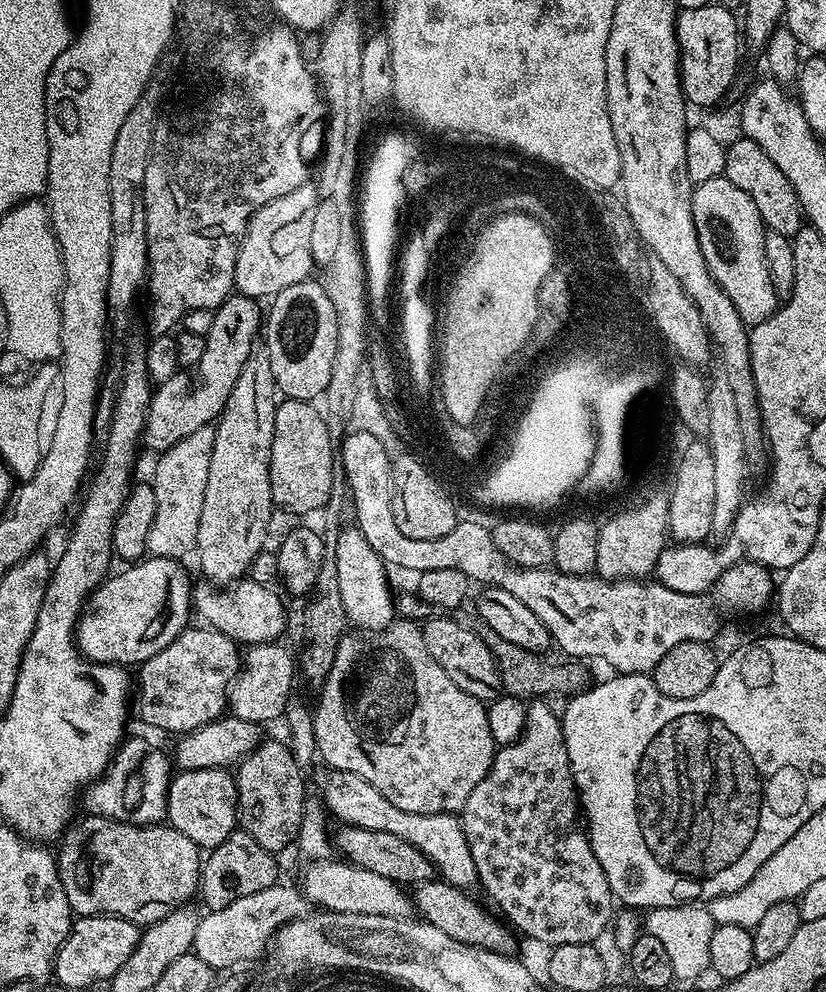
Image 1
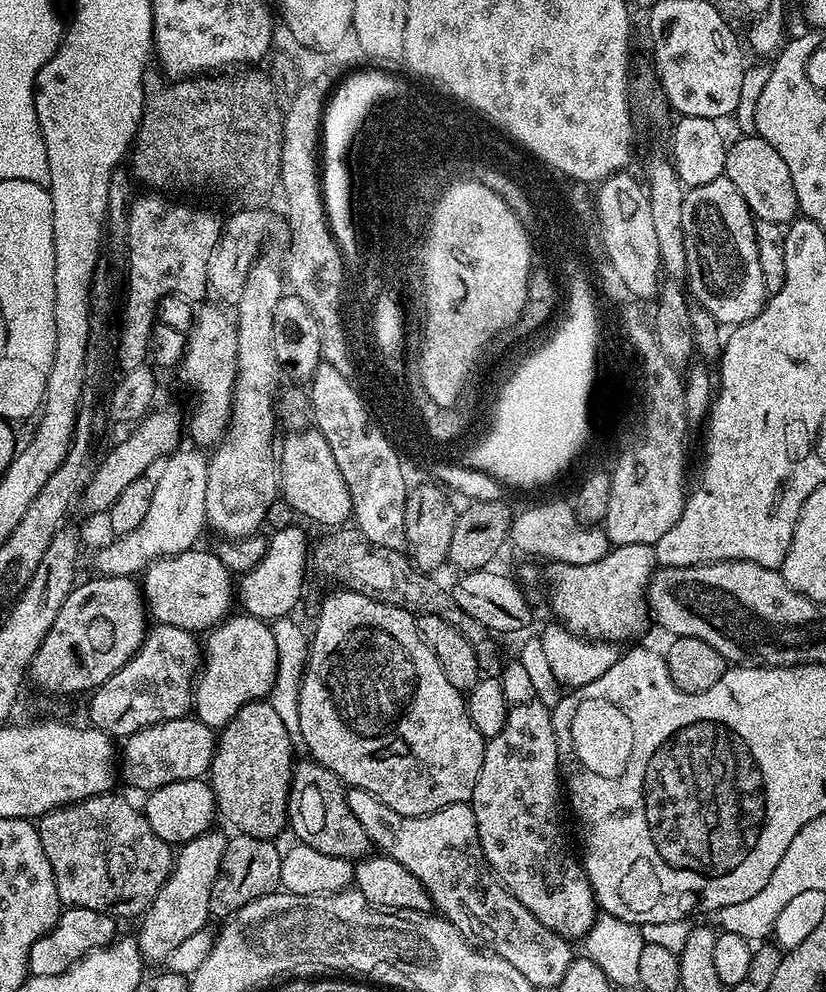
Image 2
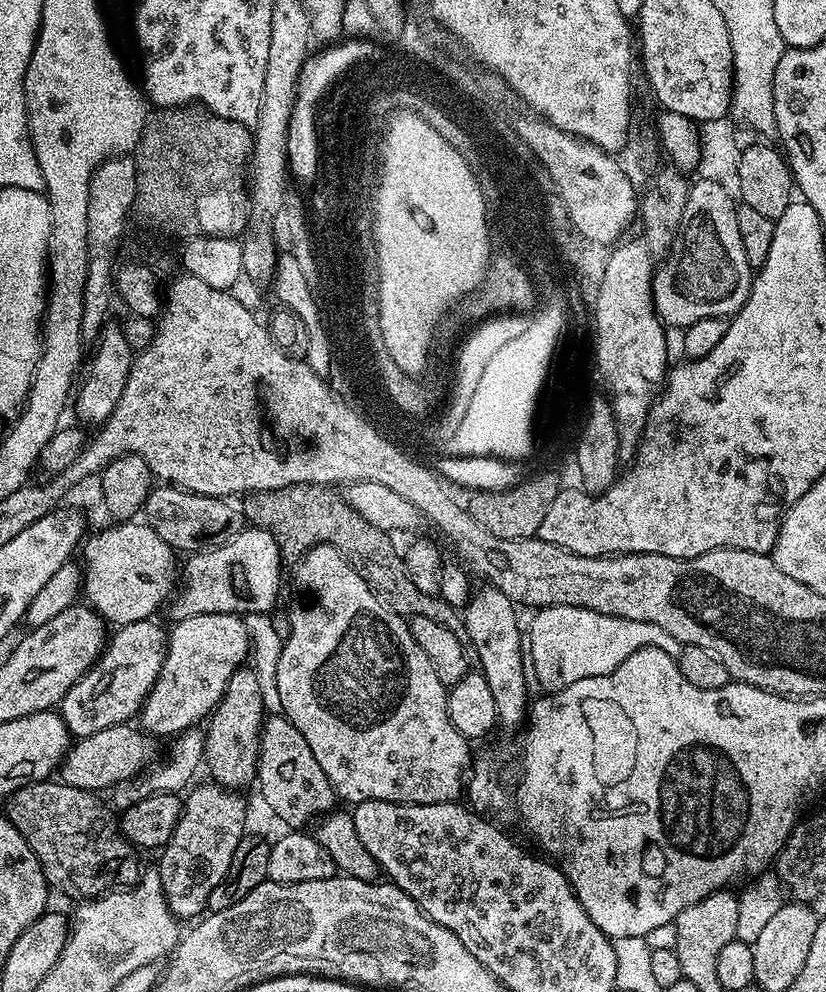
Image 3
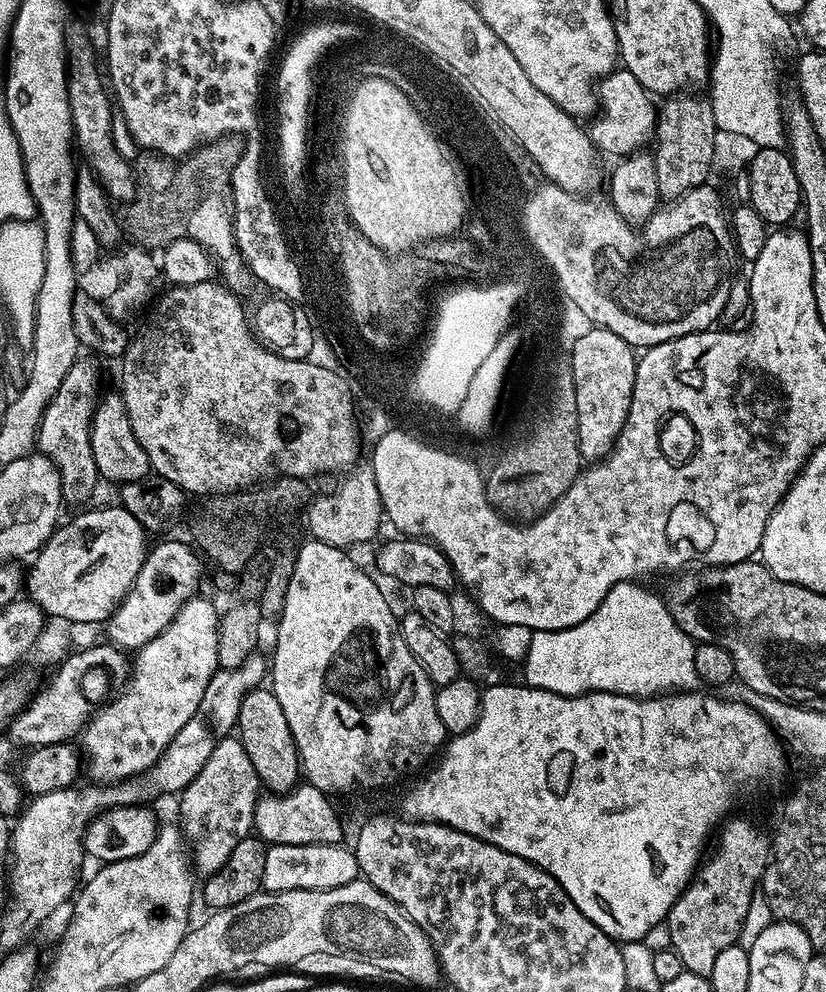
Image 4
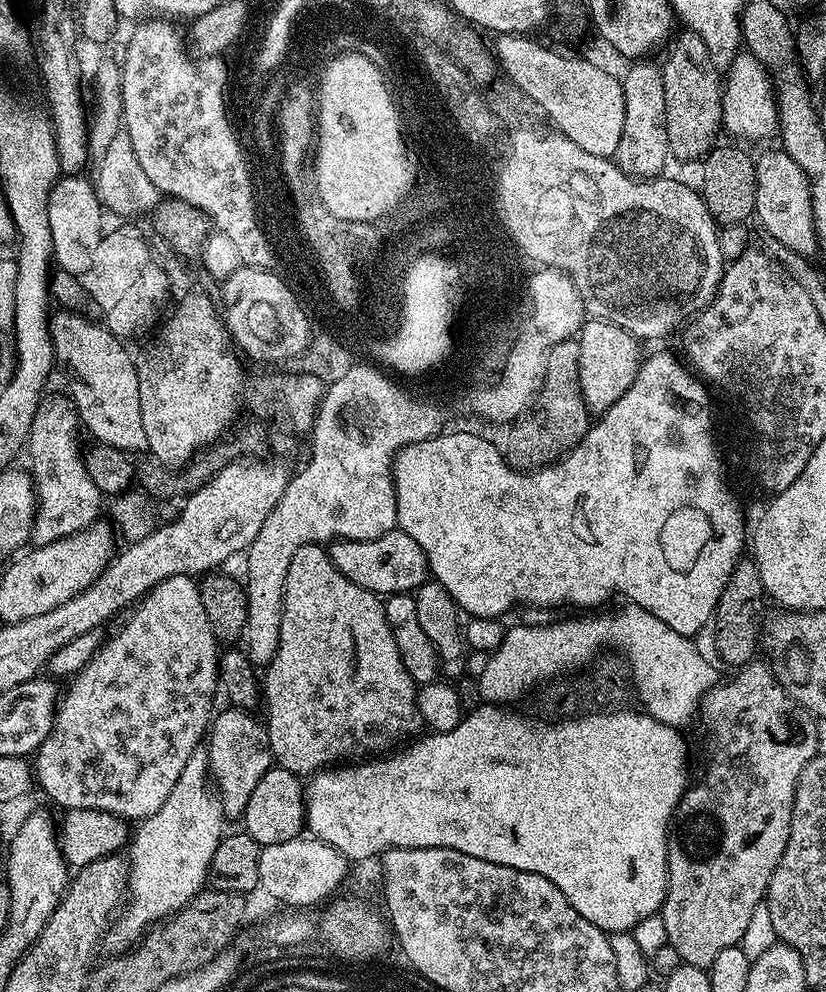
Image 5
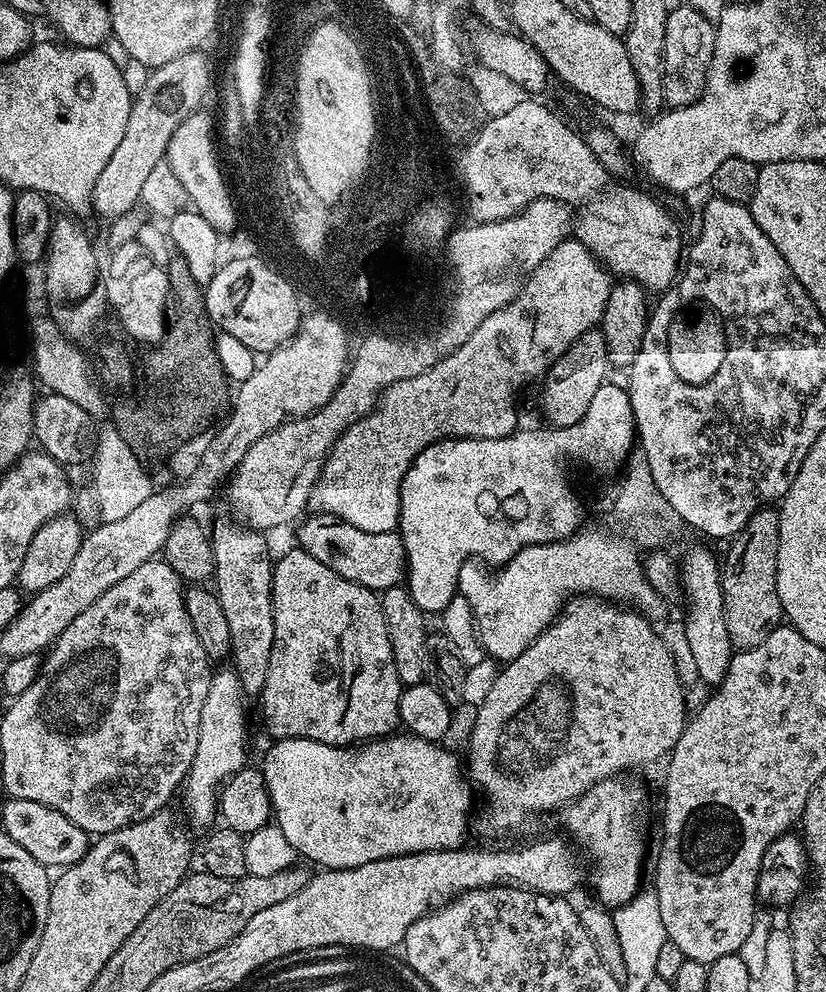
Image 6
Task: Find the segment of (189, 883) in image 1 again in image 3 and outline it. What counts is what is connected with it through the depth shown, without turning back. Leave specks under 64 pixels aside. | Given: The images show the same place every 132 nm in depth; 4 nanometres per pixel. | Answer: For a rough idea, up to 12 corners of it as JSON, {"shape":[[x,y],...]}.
{"shape":[[46,779],[6,818],[75,902],[137,875],[99,795]]}

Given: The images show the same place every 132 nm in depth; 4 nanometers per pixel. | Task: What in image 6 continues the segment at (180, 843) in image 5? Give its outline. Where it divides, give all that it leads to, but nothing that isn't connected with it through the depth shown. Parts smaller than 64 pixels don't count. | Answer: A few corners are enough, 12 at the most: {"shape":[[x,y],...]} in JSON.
{"shape":[[213,671],[182,797],[198,827],[246,766],[240,675]]}

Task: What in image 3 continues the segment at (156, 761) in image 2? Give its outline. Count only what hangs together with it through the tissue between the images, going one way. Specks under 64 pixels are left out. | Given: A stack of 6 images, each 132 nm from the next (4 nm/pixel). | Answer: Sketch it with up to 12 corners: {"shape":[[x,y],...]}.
{"shape":[[131,723],[79,737],[59,783],[92,792],[135,781],[157,759]]}

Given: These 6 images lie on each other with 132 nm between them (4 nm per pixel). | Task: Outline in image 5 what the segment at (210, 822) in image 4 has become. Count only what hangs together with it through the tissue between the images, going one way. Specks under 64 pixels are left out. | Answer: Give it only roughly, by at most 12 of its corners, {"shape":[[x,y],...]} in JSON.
{"shape":[[228,706],[210,720],[208,770],[225,817],[243,817],[274,761],[268,729]]}

